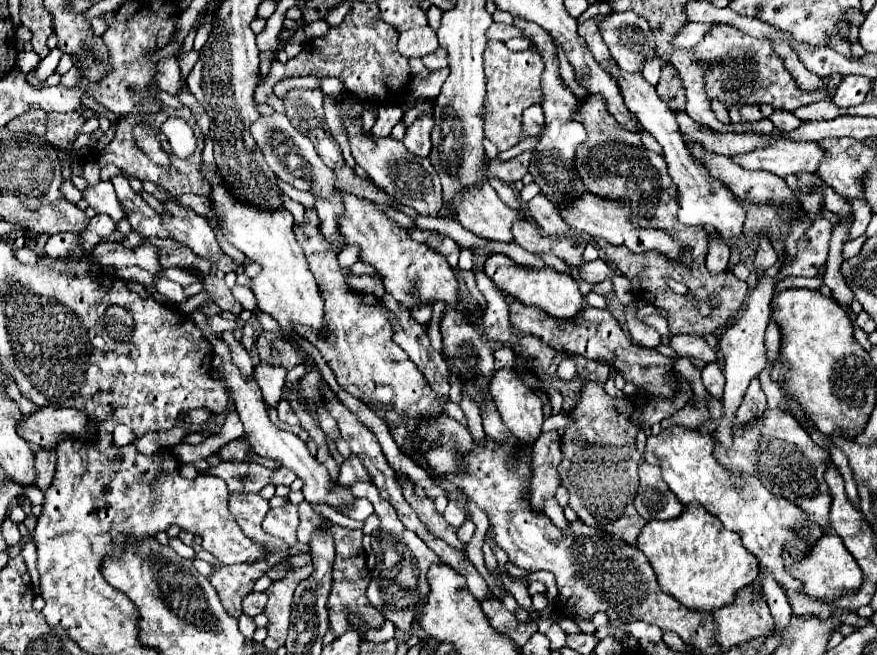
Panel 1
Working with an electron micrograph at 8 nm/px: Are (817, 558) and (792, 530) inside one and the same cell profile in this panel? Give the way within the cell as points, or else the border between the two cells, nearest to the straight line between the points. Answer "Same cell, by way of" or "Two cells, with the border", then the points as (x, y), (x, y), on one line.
Two cells, with the border (785, 564), (783, 552), (788, 552), (789, 556), (792, 556), (795, 560), (800, 560), (811, 551), (814, 543), (826, 533)

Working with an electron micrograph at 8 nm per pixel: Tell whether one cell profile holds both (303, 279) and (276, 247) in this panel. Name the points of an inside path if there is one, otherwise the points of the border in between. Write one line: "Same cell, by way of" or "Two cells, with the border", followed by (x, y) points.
Same cell, by way of (290, 263)

